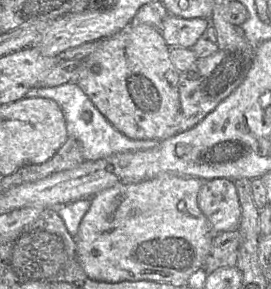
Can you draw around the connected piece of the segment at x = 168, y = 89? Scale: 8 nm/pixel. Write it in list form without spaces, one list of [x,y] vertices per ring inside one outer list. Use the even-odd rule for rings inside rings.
[[[148,24],[128,25],[100,41],[96,50],[81,62],[75,80],[95,107],[122,134],[134,140],[162,141],[179,133],[179,73],[173,66],[169,50],[159,29]]]

